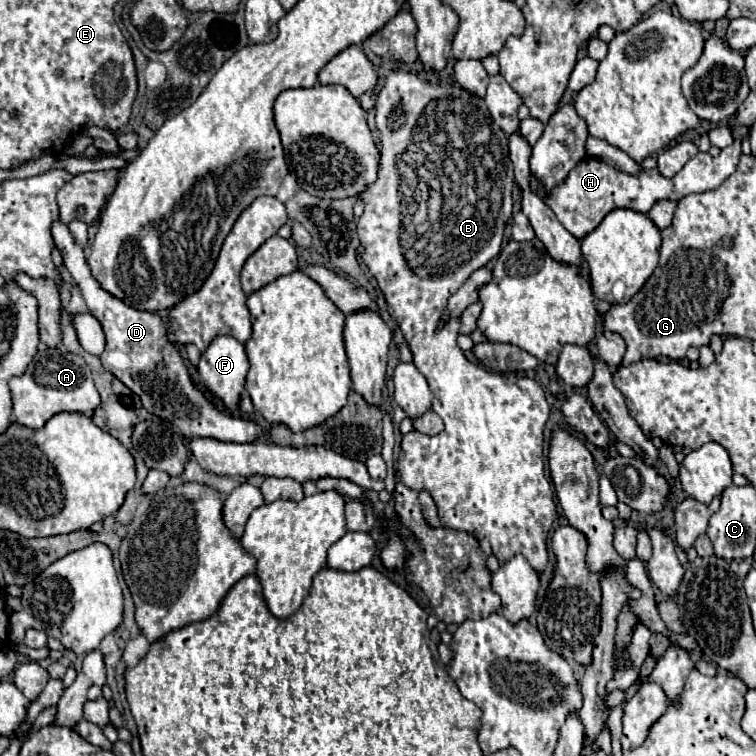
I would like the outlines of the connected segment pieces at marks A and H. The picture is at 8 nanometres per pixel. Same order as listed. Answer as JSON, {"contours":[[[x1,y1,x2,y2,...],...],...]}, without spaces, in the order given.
{"contours":[[[44,349,38,351,26,373,10,379,14,419,30,429,42,429,50,417,62,411,88,413,100,405,100,395,94,387,90,367,80,355,66,349]],[[734,125,732,145,724,147,717,157,711,156,708,152,699,152,672,179,658,177,656,169,642,169,638,175,628,175,598,157,586,157,568,173,568,177,562,183,558,183,550,191,544,187,544,183,540,183,540,179,536,179,536,175,530,175,530,189,536,191,540,199,554,211,554,215,564,225,564,229,570,235,574,235,578,241,582,241,588,233,592,233,602,223,602,219,612,209,626,207,626,209,634,209,640,213,648,213,650,207,660,199,678,201,690,193,704,193,704,191,712,191,720,187,720,183,724,183,724,179,732,175,732,171,736,171,740,155,742,155,742,139,748,133,750,133,748,127]]]}

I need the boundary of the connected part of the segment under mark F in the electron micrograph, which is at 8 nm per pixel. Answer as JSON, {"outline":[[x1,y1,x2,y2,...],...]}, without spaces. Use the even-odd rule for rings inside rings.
{"outline":[[230,335,214,337,200,357,198,373,202,383,218,395,228,409,236,409,248,373,244,345]]}

